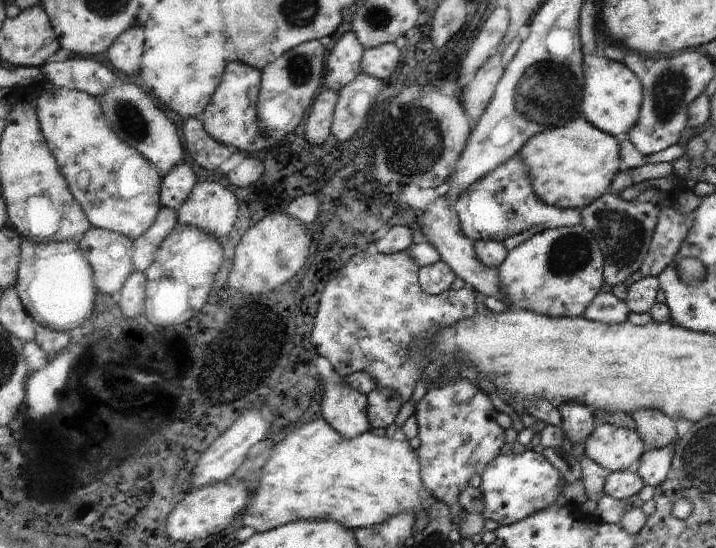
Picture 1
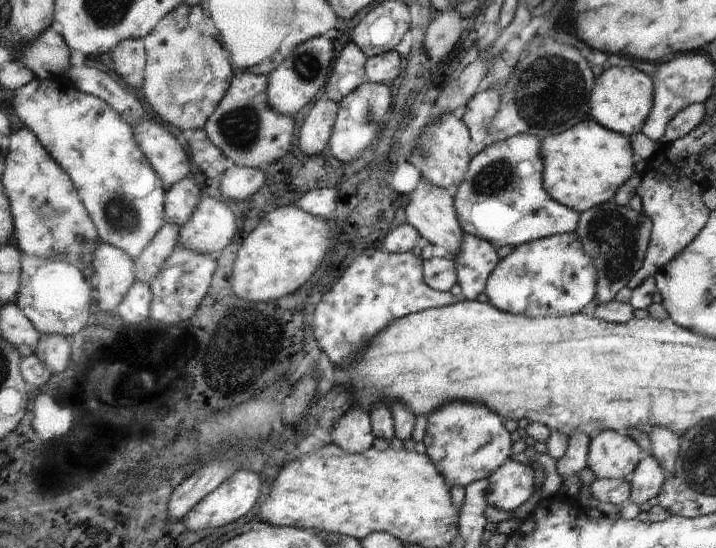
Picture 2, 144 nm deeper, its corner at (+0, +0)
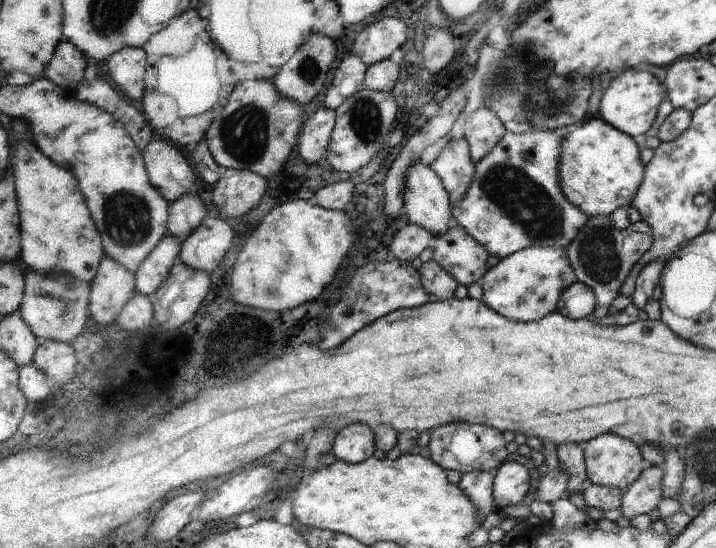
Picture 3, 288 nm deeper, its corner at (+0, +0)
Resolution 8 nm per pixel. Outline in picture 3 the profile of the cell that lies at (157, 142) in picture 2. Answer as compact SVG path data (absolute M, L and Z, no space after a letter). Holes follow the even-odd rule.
M155 136L155 140L147 144L143 154L153 186L157 186L161 194L165 194L169 204L189 194L189 188L197 182L195 170L167 138Z

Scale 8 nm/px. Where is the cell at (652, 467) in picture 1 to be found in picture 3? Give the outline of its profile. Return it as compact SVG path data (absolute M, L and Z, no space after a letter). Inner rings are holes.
M645 466L641 476L623 490L621 496L621 516L635 520L637 514L647 514L651 508L657 508L657 502L663 498L663 472L659 466Z

